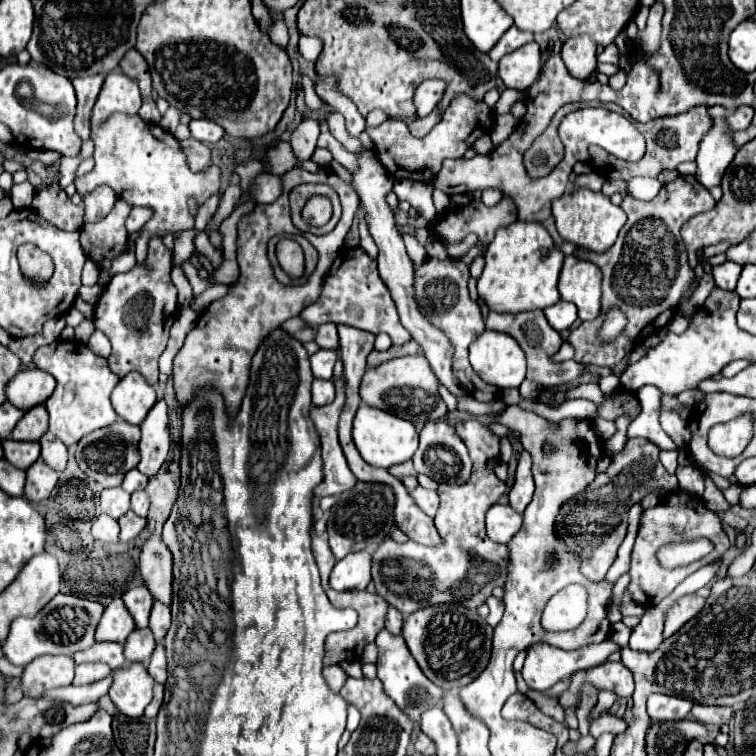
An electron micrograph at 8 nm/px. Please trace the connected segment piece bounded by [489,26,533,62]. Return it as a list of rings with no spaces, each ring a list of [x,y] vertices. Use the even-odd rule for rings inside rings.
[[[511,26],[511,28],[503,34],[503,38],[493,46],[493,50],[489,52],[489,56],[491,56],[491,60],[499,62],[505,54],[521,48],[523,44],[527,44],[527,42],[531,42],[531,40],[533,40],[533,34],[531,34],[531,32],[523,32],[523,30],[519,30],[517,26]]]

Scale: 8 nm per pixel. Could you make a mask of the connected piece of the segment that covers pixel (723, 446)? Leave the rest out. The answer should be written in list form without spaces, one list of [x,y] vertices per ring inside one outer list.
[[[744,414],[725,425],[713,426],[709,430],[709,446],[719,456],[739,456],[753,436],[753,417]]]

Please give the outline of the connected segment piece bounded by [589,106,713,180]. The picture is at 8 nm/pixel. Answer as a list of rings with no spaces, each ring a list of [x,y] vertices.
[[[695,106],[695,110],[687,110],[687,112],[677,114],[677,116],[655,118],[655,120],[647,122],[647,124],[633,122],[637,126],[637,130],[647,140],[647,152],[645,152],[645,156],[639,162],[623,162],[623,160],[619,160],[619,158],[615,158],[615,156],[605,152],[601,147],[592,145],[589,147],[591,164],[595,166],[595,170],[599,174],[603,174],[609,180],[631,180],[635,176],[651,176],[651,178],[655,178],[665,168],[675,168],[681,162],[695,160],[701,138],[713,126],[713,120],[709,118],[707,110],[709,110],[707,106],[699,106],[699,108]]]

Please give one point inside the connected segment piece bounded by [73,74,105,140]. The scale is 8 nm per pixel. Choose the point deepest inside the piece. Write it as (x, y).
(88, 89)

